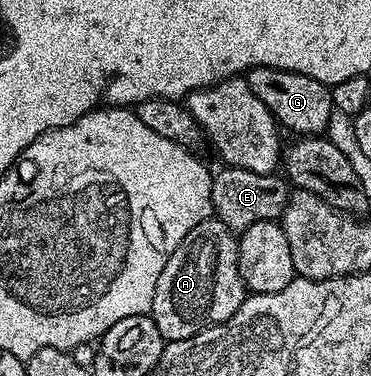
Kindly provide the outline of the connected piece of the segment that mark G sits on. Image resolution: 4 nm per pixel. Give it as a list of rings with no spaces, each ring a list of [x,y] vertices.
[[[256,67],[247,71],[244,76],[248,87],[252,87],[252,92],[256,94],[256,99],[260,99],[264,107],[268,107],[275,122],[283,130],[291,129],[294,135],[303,137],[325,134],[330,117],[336,111],[330,94],[331,86],[320,83],[320,79],[312,79],[296,71],[284,71],[272,67]]]

